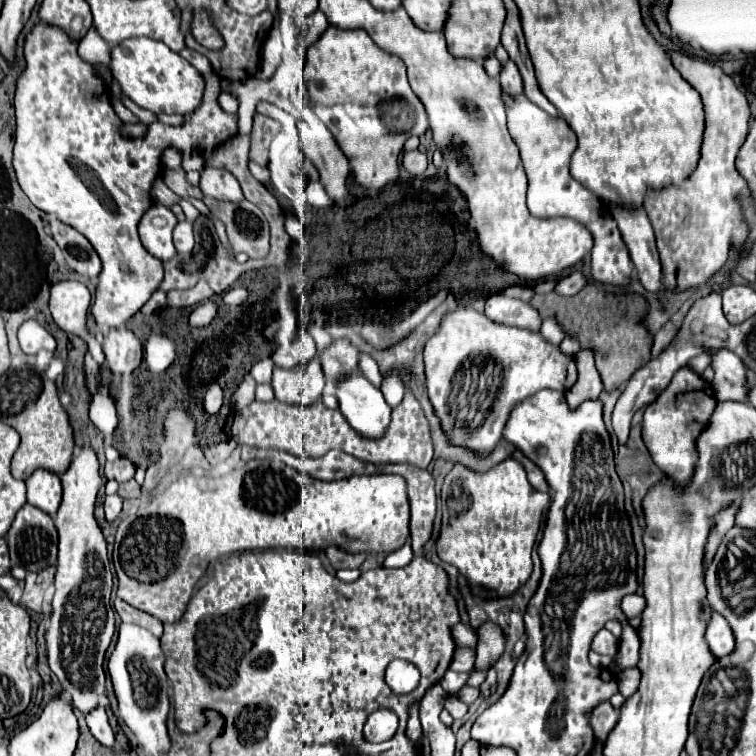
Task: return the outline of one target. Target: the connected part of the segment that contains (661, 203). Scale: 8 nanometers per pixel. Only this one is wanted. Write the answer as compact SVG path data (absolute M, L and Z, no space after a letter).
M667 50L667 55L672 59L672 65L680 71L680 75L700 93L704 111L706 111L706 131L704 131L704 143L700 151L700 161L698 169L694 175L680 183L678 187L668 187L658 191L656 195L648 197L644 203L644 209L652 221L654 233L656 233L656 243L664 267L664 287L672 291L682 291L686 287L698 287L704 281L708 281L716 269L724 265L728 259L728 249L734 247L738 249L742 241L748 235L748 227L742 221L740 215L740 205L736 203L738 191L746 189L746 181L740 177L736 171L735 160L748 135L748 121L750 121L750 109L744 93L734 85L734 81L722 73L720 67L711 65L713 63L701 57L692 57L682 50Z

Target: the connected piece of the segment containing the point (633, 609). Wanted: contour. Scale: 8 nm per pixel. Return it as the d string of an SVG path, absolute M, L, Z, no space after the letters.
M638 594L626 595L622 601L622 604L623 603L626 605L627 610L625 611L625 615L629 619L640 616L646 606L646 600L642 595Z

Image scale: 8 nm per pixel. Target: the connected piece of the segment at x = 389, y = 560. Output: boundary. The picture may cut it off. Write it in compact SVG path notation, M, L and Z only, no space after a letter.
M406 543L402 549L386 555L384 567L388 567L388 569L392 569L392 567L404 567L408 561L412 561L412 547L410 547L410 543Z

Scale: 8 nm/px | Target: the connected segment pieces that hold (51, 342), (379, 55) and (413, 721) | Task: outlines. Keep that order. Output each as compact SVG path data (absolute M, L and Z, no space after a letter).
M24 321L18 331L18 341L24 353L36 355L40 349L56 351L56 339L36 321Z
M330 25L320 35L320 39L306 49L304 83L308 89L310 109L332 131L336 143L350 161L350 171L354 173L356 181L366 189L382 189L388 183L396 181L400 177L398 153L402 149L402 143L408 135L412 135L412 129L420 123L418 119L422 119L420 113L424 113L422 103L408 85L402 59L378 49L362 29L344 31Z
M414 703L414 709L410 709L410 719L408 719L408 727L406 727L406 737L416 743L422 737L422 727L420 727L420 719L418 719L418 703Z

